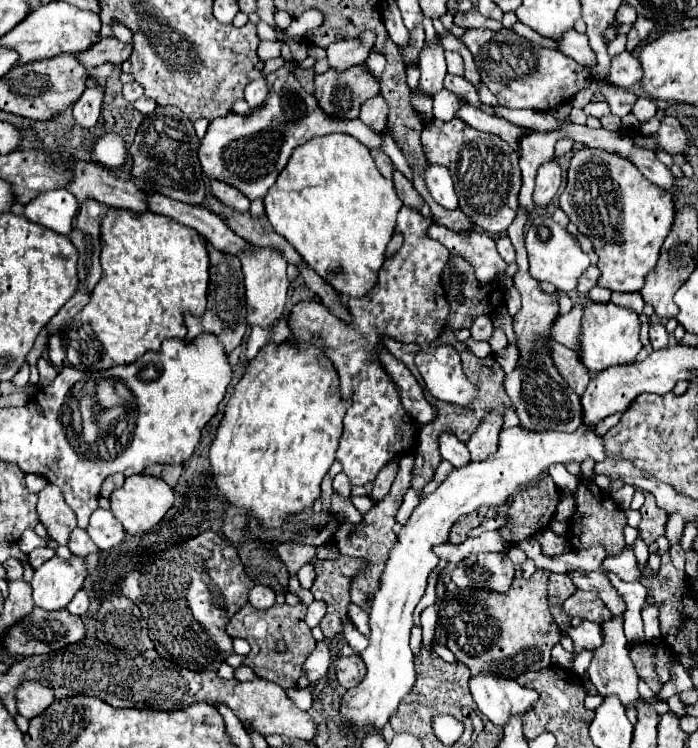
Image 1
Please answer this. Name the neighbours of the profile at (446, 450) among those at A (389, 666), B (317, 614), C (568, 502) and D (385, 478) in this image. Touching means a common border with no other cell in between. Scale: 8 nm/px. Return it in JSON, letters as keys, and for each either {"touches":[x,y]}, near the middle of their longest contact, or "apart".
{"A":{"touches":[463,467]},"B":"apart","C":"apart","D":"apart"}

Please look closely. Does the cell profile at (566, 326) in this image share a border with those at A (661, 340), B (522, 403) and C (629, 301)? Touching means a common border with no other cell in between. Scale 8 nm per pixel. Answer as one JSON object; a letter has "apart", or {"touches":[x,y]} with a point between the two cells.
{"A":"apart","B":{"touches":[551,325]},"C":"apart"}

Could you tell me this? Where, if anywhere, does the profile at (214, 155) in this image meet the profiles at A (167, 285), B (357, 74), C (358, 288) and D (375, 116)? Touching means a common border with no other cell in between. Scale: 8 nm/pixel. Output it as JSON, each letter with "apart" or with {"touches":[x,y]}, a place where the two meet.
{"A":"apart","B":{"touches":[327,114]},"C":{"touches":[307,141]},"D":{"touches":[367,126]}}

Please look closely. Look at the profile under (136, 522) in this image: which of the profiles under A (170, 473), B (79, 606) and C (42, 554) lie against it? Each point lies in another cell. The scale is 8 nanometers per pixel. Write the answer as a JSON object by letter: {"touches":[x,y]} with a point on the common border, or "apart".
{"A":{"touches":[159,477]},"B":"apart","C":"apart"}

